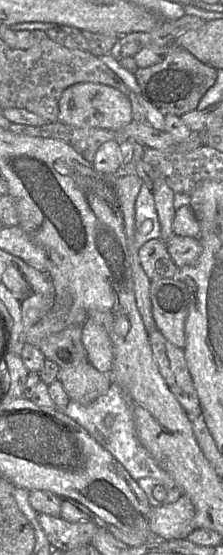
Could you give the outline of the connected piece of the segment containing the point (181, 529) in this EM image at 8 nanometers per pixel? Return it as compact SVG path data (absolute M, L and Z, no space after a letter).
M181 494L173 504L151 507L150 531L159 539L183 539L196 529L195 509L190 499Z

